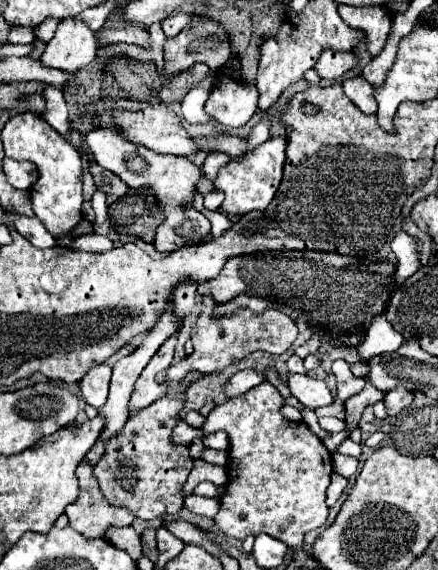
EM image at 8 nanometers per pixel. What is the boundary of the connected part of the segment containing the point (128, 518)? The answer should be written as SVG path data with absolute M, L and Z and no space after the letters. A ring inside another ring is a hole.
M82 461L78 465L80 495L66 507L68 525L82 533L86 539L106 539L108 527L128 527L134 523L136 515L122 507L112 507L98 487L92 473L92 465Z

